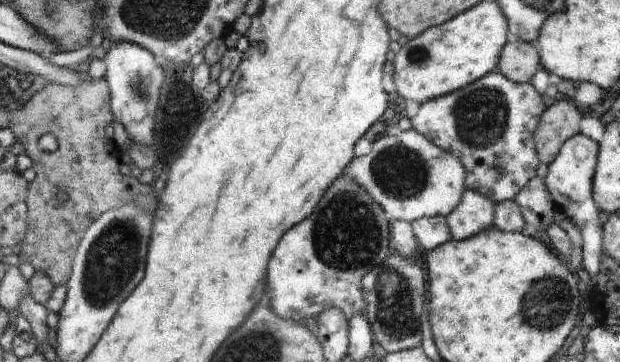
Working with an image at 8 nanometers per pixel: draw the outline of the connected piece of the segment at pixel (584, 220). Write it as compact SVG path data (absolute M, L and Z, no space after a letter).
M580 132L564 142L556 159L548 166L548 173L544 178L556 209L566 214L581 229L583 238L582 265L591 278L597 276L600 269L602 255L602 226L599 222L600 210L593 200L593 177L599 152L598 142L591 140Z

